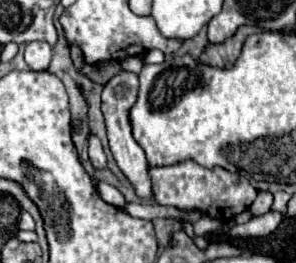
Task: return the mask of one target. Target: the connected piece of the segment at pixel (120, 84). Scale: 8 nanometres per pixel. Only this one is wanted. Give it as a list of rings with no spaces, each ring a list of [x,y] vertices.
[[[119,72],[115,74],[103,88],[103,116],[105,116],[105,124],[107,124],[107,134],[109,134],[109,146],[111,146],[111,152],[119,164],[119,168],[123,170],[123,174],[131,180],[131,184],[135,186],[137,194],[141,198],[149,198],[153,192],[151,192],[151,180],[149,180],[149,174],[147,174],[147,158],[145,158],[145,152],[143,148],[135,142],[133,134],[131,134],[131,120],[129,120],[129,110],[131,106],[137,102],[137,90],[139,90],[139,80],[137,80],[137,74],[133,72]]]

